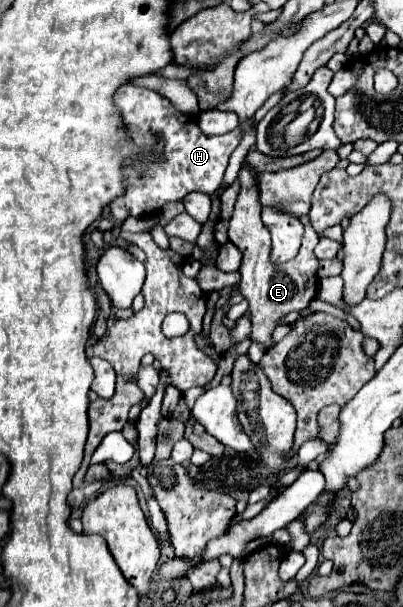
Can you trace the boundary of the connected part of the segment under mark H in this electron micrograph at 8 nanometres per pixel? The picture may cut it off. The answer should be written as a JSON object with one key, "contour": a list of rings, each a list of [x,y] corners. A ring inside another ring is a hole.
{"contour":[[[134,84],[122,86],[116,92],[114,102],[122,110],[126,128],[130,128],[130,134],[134,136],[136,144],[140,144],[146,150],[156,140],[156,132],[162,134],[162,140],[166,144],[166,160],[158,160],[158,164],[148,164],[148,170],[144,174],[140,174],[138,170],[126,172],[128,190],[124,196],[110,204],[110,214],[114,220],[126,220],[128,216],[146,216],[158,212],[158,208],[162,208],[166,202],[182,200],[190,192],[212,194],[220,188],[230,154],[242,140],[240,126],[222,136],[206,136],[200,132],[196,118],[176,110],[170,104],[170,100],[162,98],[160,94]]]}

